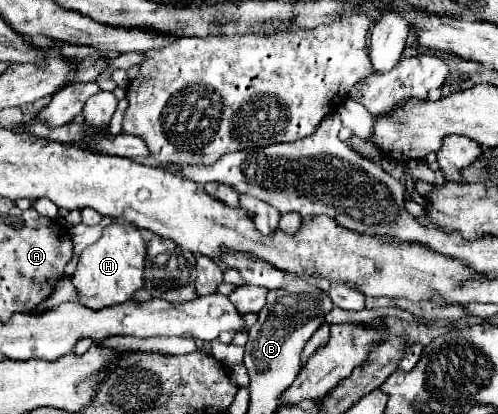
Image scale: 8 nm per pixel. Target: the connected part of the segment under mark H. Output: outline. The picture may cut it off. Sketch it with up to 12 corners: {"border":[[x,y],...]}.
{"border":[[109,224],[77,262],[75,302],[91,310],[143,288],[145,242]]}

